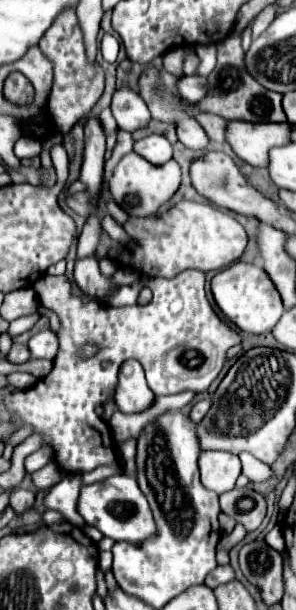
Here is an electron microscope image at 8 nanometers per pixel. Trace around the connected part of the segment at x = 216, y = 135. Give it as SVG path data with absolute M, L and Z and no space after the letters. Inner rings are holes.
M198 113L196 121L202 125L206 135L214 141L224 141L224 131L226 131L226 121L222 117L216 117L212 113Z

